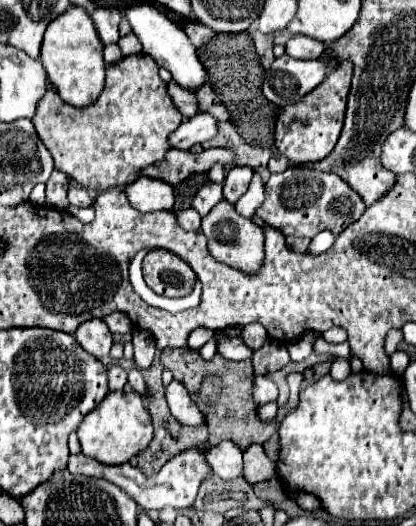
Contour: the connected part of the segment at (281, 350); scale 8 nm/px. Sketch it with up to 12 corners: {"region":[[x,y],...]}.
{"region":[[268,339],[252,353],[256,375],[290,363],[286,343]]}

